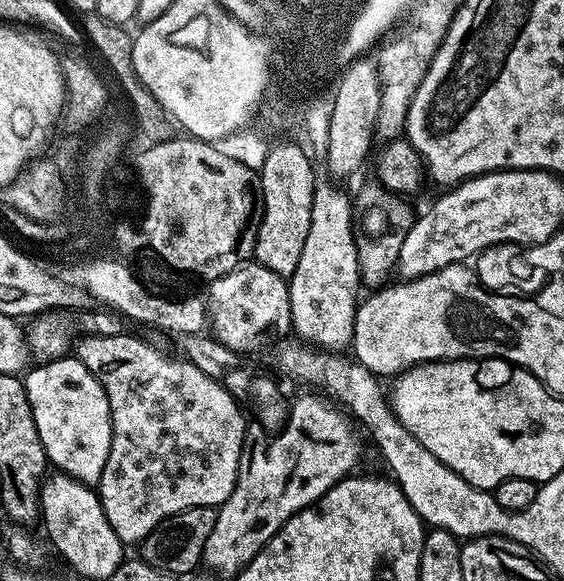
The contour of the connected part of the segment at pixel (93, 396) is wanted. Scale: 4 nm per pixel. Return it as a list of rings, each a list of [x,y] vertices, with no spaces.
[[[77,358],[48,360],[38,366],[25,376],[23,385],[48,461],[54,467],[56,464],[64,476],[72,476],[82,484],[98,485],[111,445],[109,398],[101,382]]]

